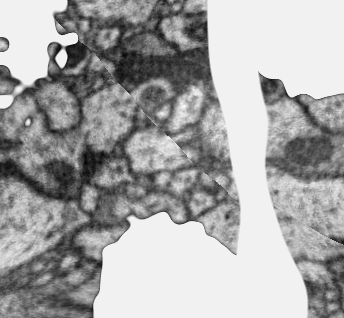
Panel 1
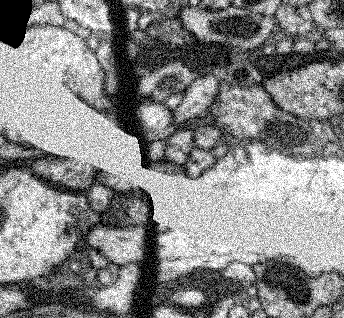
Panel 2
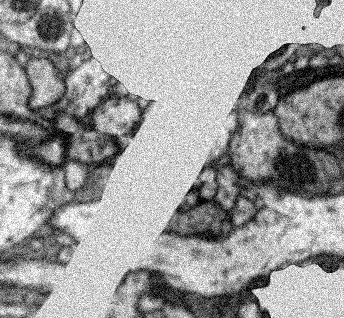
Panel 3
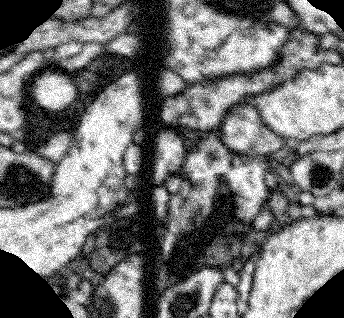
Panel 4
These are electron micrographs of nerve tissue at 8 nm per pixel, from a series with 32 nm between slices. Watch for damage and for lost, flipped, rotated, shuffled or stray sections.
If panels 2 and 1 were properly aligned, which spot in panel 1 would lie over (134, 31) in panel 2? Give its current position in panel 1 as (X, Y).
(114, 48)

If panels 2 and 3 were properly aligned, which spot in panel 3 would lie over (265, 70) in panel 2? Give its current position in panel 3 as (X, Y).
(280, 91)

